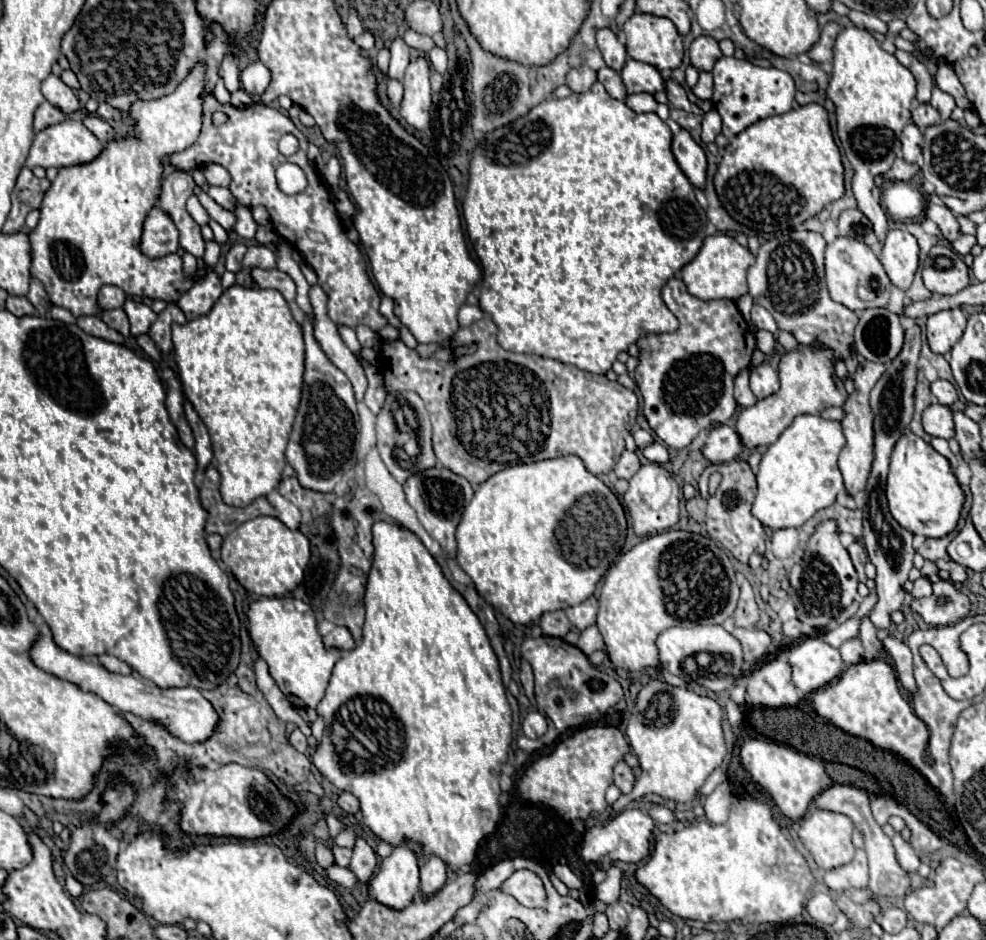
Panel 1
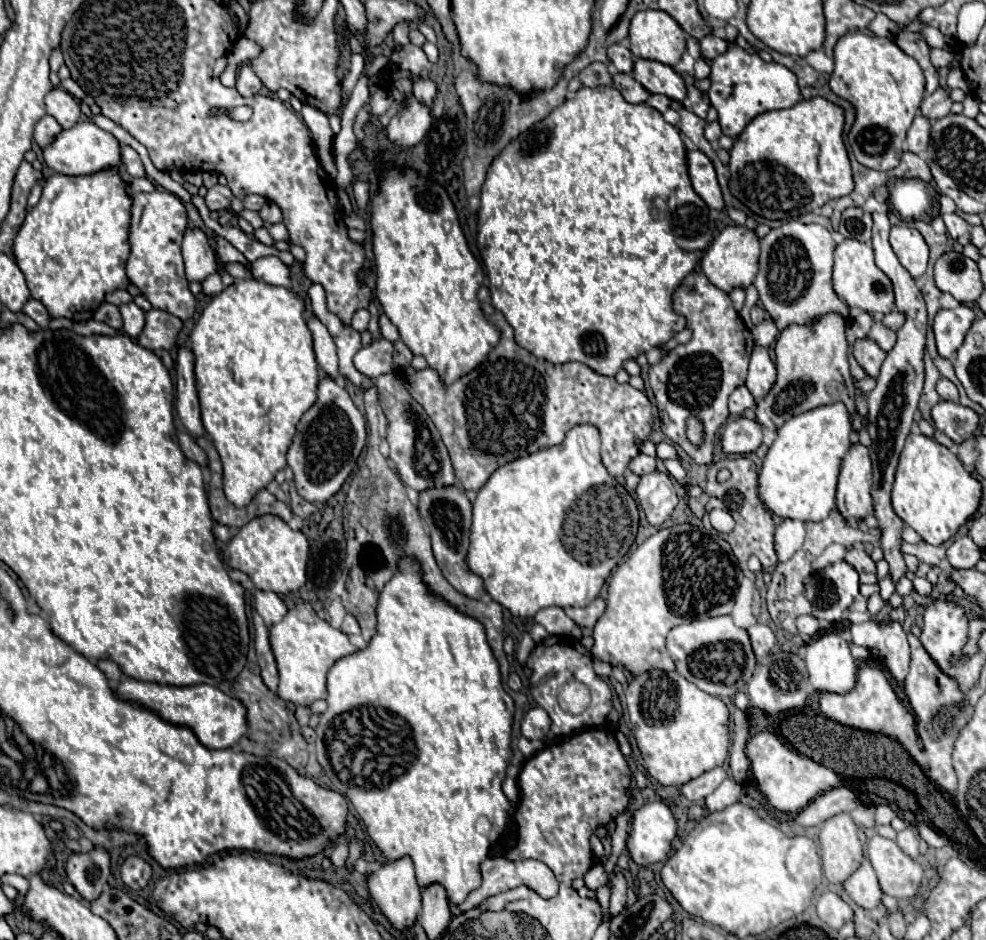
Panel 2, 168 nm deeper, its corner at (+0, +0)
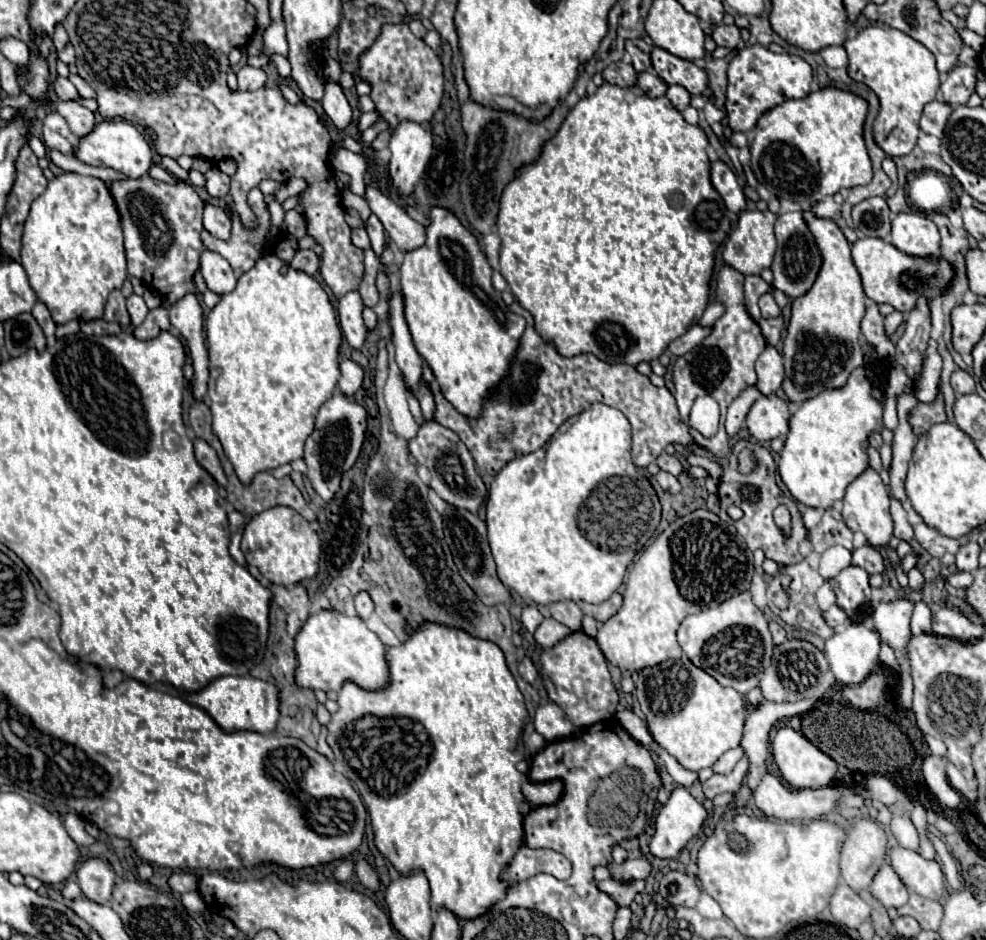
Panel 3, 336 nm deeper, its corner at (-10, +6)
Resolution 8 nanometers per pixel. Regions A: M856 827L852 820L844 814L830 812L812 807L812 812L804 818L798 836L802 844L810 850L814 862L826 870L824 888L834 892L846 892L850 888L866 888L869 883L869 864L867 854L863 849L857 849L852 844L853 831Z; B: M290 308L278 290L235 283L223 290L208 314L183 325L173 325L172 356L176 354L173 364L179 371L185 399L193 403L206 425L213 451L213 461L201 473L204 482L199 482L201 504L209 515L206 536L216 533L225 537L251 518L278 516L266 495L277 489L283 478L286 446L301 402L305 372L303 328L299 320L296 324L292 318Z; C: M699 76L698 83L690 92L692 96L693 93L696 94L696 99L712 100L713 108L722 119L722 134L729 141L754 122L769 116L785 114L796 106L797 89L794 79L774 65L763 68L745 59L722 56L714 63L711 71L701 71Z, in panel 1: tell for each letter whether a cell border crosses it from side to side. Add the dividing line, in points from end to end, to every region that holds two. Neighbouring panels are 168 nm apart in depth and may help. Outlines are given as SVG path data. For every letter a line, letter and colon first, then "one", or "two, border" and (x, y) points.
A: two, border (857, 849), (850, 861), (826, 871)
B: two, border (212, 461), (220, 477), (219, 494), (225, 503), (245, 506), (256, 497), (265, 497)
C: two, border (711, 71), (712, 85), (711, 99)

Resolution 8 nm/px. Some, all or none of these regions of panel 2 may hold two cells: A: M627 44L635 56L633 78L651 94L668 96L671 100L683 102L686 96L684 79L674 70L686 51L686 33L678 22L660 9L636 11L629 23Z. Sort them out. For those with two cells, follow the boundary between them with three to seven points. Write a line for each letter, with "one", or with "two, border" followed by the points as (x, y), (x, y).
A: two, border (635, 59), (637, 57), (655, 59), (666, 63), (673, 69)

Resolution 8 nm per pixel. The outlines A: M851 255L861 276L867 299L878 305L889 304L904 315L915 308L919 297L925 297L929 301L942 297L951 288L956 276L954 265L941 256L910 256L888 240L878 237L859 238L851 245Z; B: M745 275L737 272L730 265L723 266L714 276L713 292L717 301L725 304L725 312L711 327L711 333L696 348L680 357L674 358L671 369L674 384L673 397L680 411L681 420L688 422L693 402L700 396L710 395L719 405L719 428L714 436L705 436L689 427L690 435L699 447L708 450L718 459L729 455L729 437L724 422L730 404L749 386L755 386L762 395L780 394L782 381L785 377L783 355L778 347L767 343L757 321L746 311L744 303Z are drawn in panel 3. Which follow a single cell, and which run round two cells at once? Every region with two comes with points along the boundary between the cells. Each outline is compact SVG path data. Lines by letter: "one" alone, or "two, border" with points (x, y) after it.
A: one
B: two, border (767, 343), (754, 363), (755, 385)

